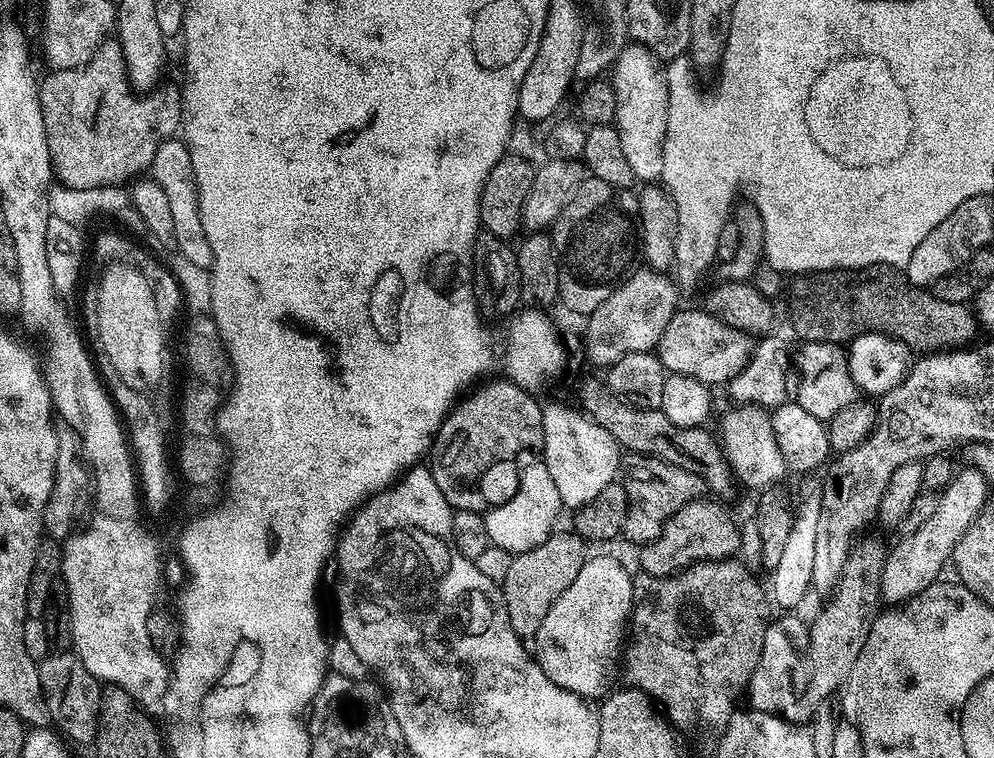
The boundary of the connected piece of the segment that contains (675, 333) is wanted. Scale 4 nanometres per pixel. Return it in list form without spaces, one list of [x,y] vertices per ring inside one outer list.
[[[678,310],[672,315],[670,322],[666,322],[666,330],[662,330],[658,355],[665,373],[689,376],[709,386],[724,386],[744,368],[744,363],[752,355],[753,347],[753,337],[747,332],[726,326],[707,310]]]

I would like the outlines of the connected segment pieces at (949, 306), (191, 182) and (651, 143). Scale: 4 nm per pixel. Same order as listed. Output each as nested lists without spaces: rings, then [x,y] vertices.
[[[887,266],[851,272],[809,272],[789,280],[788,320],[804,342],[843,345],[864,332],[880,332],[902,341],[913,353],[927,354],[965,345],[978,327],[968,304],[942,302],[928,288],[908,283],[903,271]]]
[[[173,138],[162,142],[162,146],[158,146],[152,159],[150,176],[158,186],[162,186],[162,194],[166,194],[168,199],[170,214],[174,221],[172,234],[176,240],[177,249],[186,255],[188,261],[194,262],[194,266],[211,269],[212,251],[210,242],[206,238],[206,230],[202,230],[194,162],[190,162],[190,150],[183,139]]]
[[[625,46],[622,50],[622,54],[618,57],[614,67],[610,72],[610,81],[613,86],[613,90],[616,92],[617,98],[617,110],[616,118],[614,121],[614,127],[618,129],[618,138],[622,138],[622,150],[626,154],[626,162],[630,162],[630,170],[634,170],[636,180],[642,182],[642,180],[652,180],[648,182],[656,182],[660,180],[662,174],[662,150],[664,149],[664,135],[666,134],[666,114],[668,113],[668,82],[663,75],[660,76],[656,73],[656,64],[658,65],[657,57],[653,56],[647,49],[639,46]]]

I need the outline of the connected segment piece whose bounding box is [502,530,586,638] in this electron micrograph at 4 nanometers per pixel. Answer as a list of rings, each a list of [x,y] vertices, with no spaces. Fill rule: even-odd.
[[[553,531],[552,535],[546,538],[546,542],[542,542],[542,546],[534,546],[534,550],[515,553],[510,562],[510,571],[506,574],[502,591],[510,626],[521,638],[535,637],[538,626],[542,626],[542,618],[550,614],[550,606],[554,606],[554,602],[558,602],[570,582],[578,578],[578,570],[582,570],[584,565],[585,541],[573,531],[560,531]]]

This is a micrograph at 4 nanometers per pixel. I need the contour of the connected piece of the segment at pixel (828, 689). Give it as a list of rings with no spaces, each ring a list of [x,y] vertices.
[[[872,536],[857,539],[846,558],[846,566],[842,566],[834,591],[827,597],[828,605],[817,614],[816,621],[811,621],[808,649],[811,663],[812,660],[816,663],[816,674],[813,680],[811,677],[806,692],[820,700],[816,702],[827,701],[824,699],[843,685],[854,662],[858,662],[858,654],[862,654],[862,646],[866,646],[872,621],[877,620],[882,611],[882,572],[889,551],[887,543],[884,545]]]

